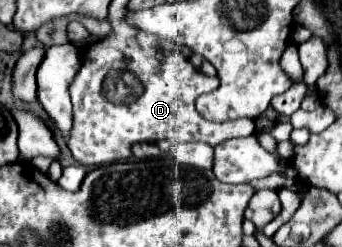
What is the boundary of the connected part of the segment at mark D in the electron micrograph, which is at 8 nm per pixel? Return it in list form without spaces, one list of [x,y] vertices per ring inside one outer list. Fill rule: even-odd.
[[[113,19],[113,35],[91,43],[85,51],[83,65],[69,85],[73,101],[73,131],[69,149],[81,165],[105,165],[131,157],[133,143],[157,143],[161,139],[177,141],[203,141],[211,147],[233,139],[255,133],[253,119],[235,119],[227,123],[213,123],[199,115],[195,101],[199,95],[219,87],[217,77],[207,77],[197,71],[189,59],[179,51],[169,55],[157,45],[157,37],[143,33],[123,19]],[[111,69],[129,69],[143,83],[143,95],[131,105],[113,105],[101,93],[101,83]]]

